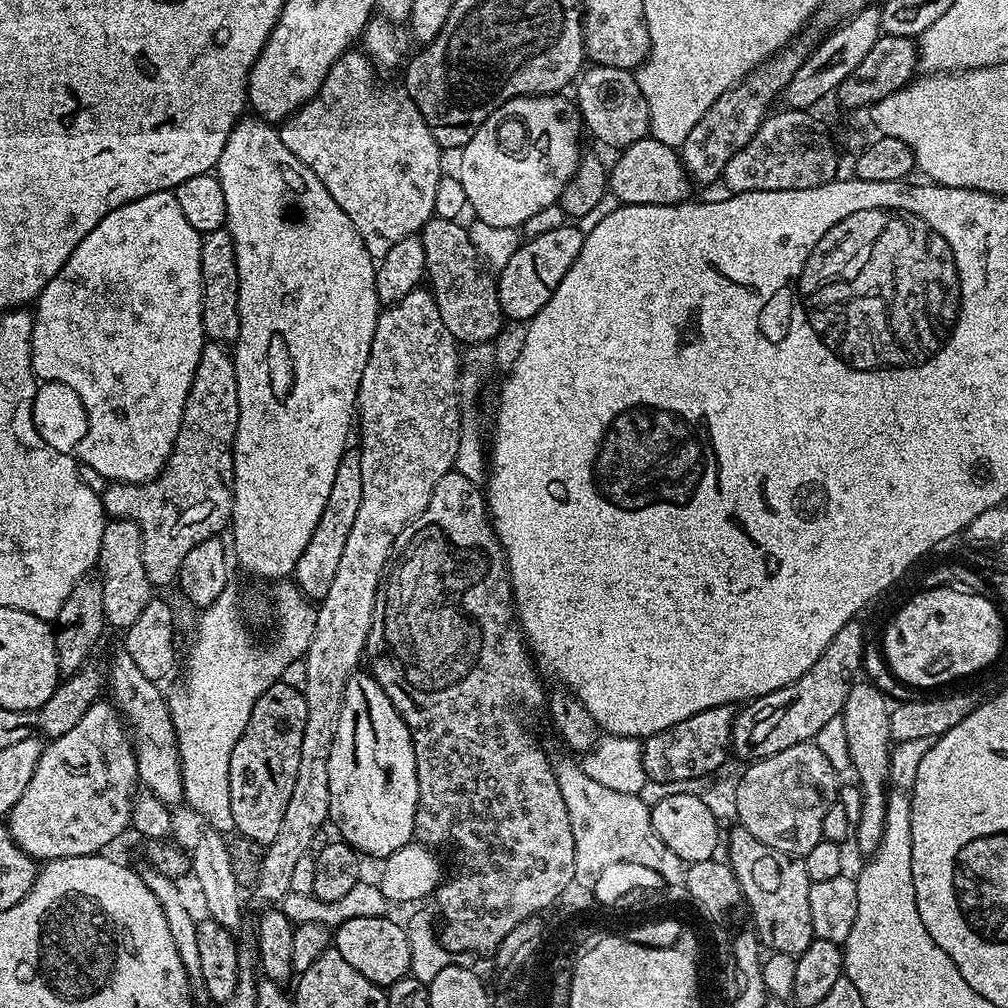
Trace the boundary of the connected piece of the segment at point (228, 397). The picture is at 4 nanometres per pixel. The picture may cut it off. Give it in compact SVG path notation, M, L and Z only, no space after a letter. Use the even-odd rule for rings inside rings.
M215 342L205 343L202 350L202 358L198 362L198 370L194 374L194 382L190 386L190 394L186 398L186 410L182 418L182 426L178 430L178 438L172 447L170 458L166 462L166 466L158 475L152 479L142 482L141 484L117 484L109 483L108 487L103 489L102 499L104 501L104 510L109 517L123 518L132 520L138 526L138 530L142 534L142 564L146 566L146 576L150 578L150 582L157 589L164 588L167 584L175 585L180 575L180 567L182 561L186 559L186 554L190 554L190 550L194 550L194 546L198 546L198 542L206 542L212 536L220 536L221 533L229 527L232 519L232 479L234 478L234 458L232 457L232 443L236 437L236 427L238 426L238 414L240 407L238 406L238 386L236 385L236 362L233 353L229 351L225 345Z

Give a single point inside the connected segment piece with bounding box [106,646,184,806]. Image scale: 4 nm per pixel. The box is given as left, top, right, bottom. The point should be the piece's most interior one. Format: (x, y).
(144, 706)

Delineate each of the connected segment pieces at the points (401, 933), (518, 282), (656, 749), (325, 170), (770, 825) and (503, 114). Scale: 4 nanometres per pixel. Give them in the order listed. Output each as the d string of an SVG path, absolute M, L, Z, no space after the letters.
M386 916L352 918L334 928L334 947L362 978L387 986L411 973L408 930L390 922Z
M566 222L558 226L558 230L550 230L550 234L538 234L525 239L518 250L514 250L514 258L499 269L496 280L496 293L500 299L500 310L509 321L532 320L550 302L552 292L558 290L558 282L566 278L566 270L574 262L574 258L582 255L585 235L579 227Z
M723 704L702 710L686 718L686 722L678 722L658 734L643 737L640 748L647 779L654 782L685 781L718 773L730 756L733 719L733 705Z
M363 51L343 52L338 62L330 66L318 94L283 121L278 131L282 142L286 142L286 150L318 174L322 186L330 190L330 198L354 222L373 261L379 262L402 238L417 235L433 219L434 194L442 175L442 149L403 87L383 88L376 81L376 72L377 65Z
M816 743L795 744L790 750L778 750L778 754L751 761L737 781L736 790L737 817L742 827L776 852L803 858L822 839L822 818L826 818L826 810L838 800L838 774Z
M564 94L519 96L498 106L459 153L458 175L462 190L466 190L471 215L489 226L520 228L533 214L538 214L538 210L557 203L580 164L580 132L582 136L580 109Z

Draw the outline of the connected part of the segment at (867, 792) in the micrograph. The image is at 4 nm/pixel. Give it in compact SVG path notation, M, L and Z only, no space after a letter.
M853 683L847 695L841 716L846 728L847 746L850 750L855 783L862 796L862 812L854 826L856 848L863 854L878 850L882 842L882 830L886 826L886 802L890 791L888 767L892 757L894 741L890 734L890 703L872 684Z

